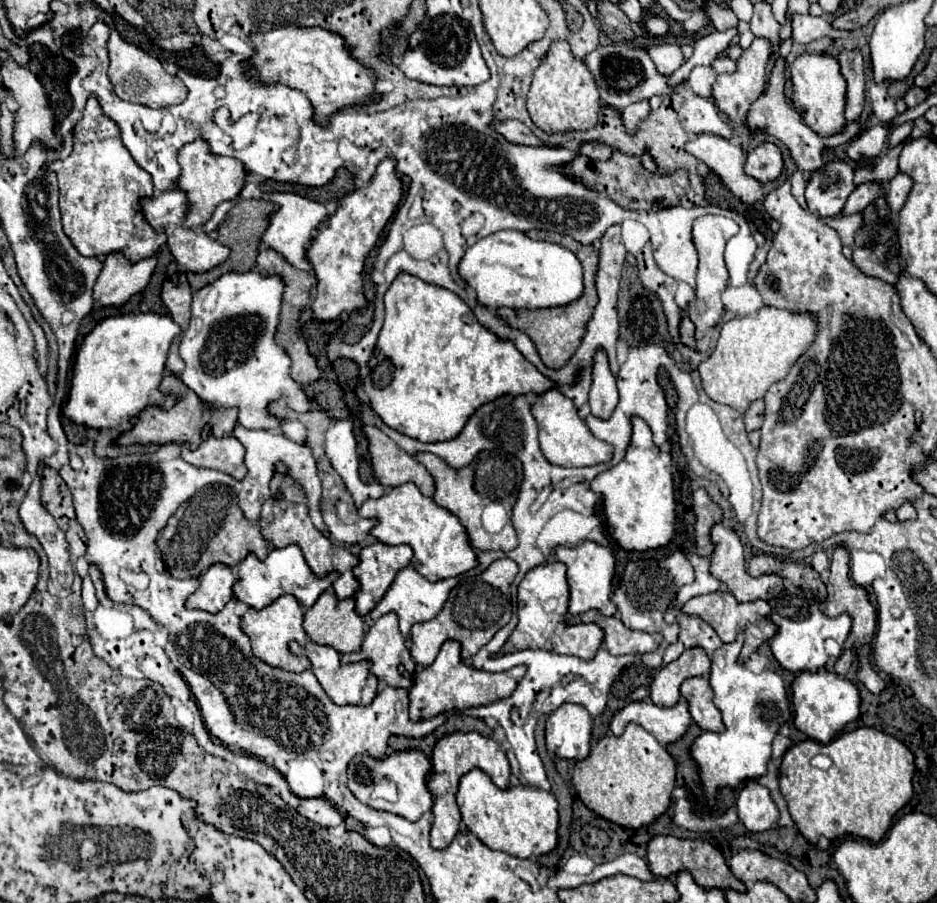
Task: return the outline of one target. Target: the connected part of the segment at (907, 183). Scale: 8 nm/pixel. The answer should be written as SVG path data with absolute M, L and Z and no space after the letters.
M898 173L890 183L888 183L888 191L886 191L886 203L890 207L890 211L894 215L900 213L902 205L908 199L908 193L912 189L912 177L908 177L906 173Z

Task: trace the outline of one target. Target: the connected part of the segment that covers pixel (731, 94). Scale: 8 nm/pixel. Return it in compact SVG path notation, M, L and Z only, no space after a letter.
M756 37L752 41L752 45L736 61L736 71L718 75L718 81L714 85L714 95L712 95L714 103L724 115L728 115L736 123L744 123L744 115L750 109L752 101L756 101L756 97L764 91L764 75L766 75L768 53L770 53L770 43L764 37Z

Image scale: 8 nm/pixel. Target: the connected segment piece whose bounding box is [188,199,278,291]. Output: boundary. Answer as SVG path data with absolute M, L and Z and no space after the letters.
M262 199L240 201L240 203L230 211L226 223L220 225L220 229L218 229L218 233L220 233L218 241L220 241L222 245L226 245L226 247L232 249L230 257L228 257L222 265L214 267L214 269L210 269L210 271L206 271L206 273L200 273L200 275L188 275L190 287L192 287L194 291L196 291L196 289L202 289L204 285L216 281L220 275L230 273L230 271L252 271L252 269L256 267L256 255L258 255L260 237L262 237L264 229L268 229L270 217L272 217L272 213L274 213L276 209L278 209L278 205L274 205L274 203L270 203L270 201L262 201Z

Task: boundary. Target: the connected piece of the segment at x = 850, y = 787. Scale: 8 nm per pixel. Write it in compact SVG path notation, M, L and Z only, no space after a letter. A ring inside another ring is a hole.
M860 727L852 733L842 733L830 743L818 743L818 741L806 739L792 745L786 751L780 765L780 789L782 789L782 795L786 797L794 823L798 825L800 833L810 843L816 843L820 835L826 835L830 841L854 835L854 837L862 837L862 839L878 843L890 829L892 817L910 801L914 771L916 771L914 755L910 753L906 745L902 745L898 739L878 729ZM818 753L828 755L832 759L832 767L828 771L822 771L810 765L810 759Z

